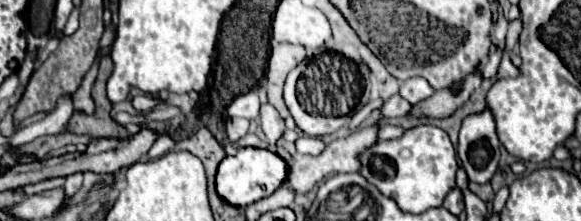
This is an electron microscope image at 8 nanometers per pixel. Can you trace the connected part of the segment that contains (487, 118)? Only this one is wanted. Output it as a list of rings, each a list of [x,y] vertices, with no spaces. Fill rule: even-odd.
[[[489,109],[479,115],[469,115],[459,133],[457,155],[469,181],[487,183],[497,171],[499,163],[499,139],[495,133],[495,121]]]

